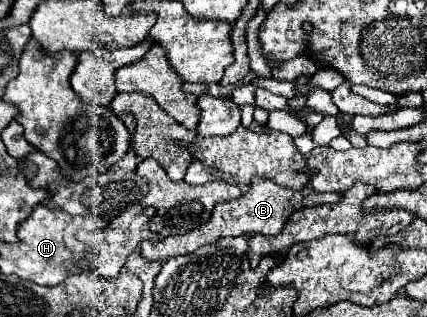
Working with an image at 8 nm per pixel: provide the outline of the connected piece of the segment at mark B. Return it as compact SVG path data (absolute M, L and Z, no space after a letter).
M253 178L249 184L249 190L235 200L229 202L221 202L213 208L213 214L209 218L209 222L201 224L199 228L183 234L183 236L169 236L163 240L145 240L143 242L143 256L149 260L165 260L169 256L175 254L191 254L193 250L197 250L203 244L211 244L217 242L221 236L241 236L241 234L265 234L265 236L275 236L279 234L279 230L283 230L285 222L289 220L289 214L293 214L295 210L301 210L305 206L319 206L319 204L329 204L329 202L339 202L343 196L337 192L317 192L313 190L309 184L303 190L289 190L279 186L275 180L267 180L267 178Z

